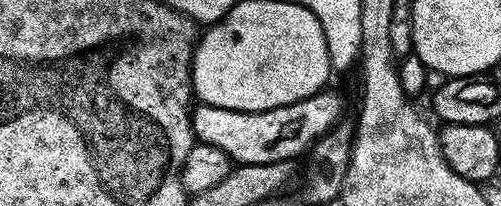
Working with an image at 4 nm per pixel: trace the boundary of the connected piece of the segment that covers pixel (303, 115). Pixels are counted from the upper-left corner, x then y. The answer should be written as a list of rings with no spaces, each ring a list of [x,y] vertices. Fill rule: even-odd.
[[[325,88],[312,98],[262,112],[238,112],[230,108],[196,104],[191,109],[192,132],[199,141],[222,148],[233,163],[242,166],[292,162],[304,149],[305,153],[315,146],[322,135],[341,121],[344,102],[330,91]]]

